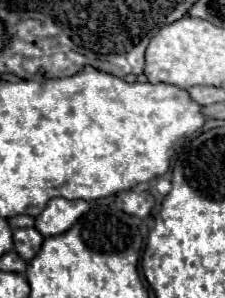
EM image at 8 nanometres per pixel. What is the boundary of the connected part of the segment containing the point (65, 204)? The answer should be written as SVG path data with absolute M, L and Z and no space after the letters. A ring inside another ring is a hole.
M55 197L47 203L43 213L35 219L35 229L41 231L43 237L65 233L83 213L89 211L87 201L69 201L63 197Z

